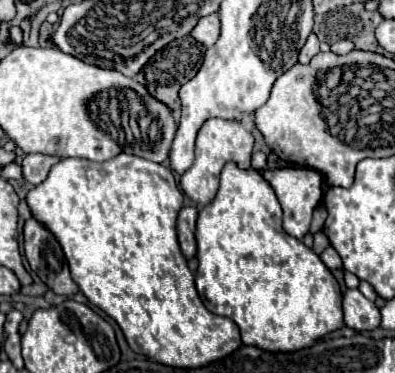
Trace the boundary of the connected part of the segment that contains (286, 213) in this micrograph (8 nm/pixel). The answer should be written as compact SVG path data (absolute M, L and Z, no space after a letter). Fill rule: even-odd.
M277 168L277 170L265 170L263 176L273 186L275 194L279 198L279 204L283 208L283 228L285 228L285 232L291 234L293 238L301 240L309 232L311 214L313 214L315 206L323 198L323 178L321 178L321 174L315 172L315 170L309 170L309 168Z

